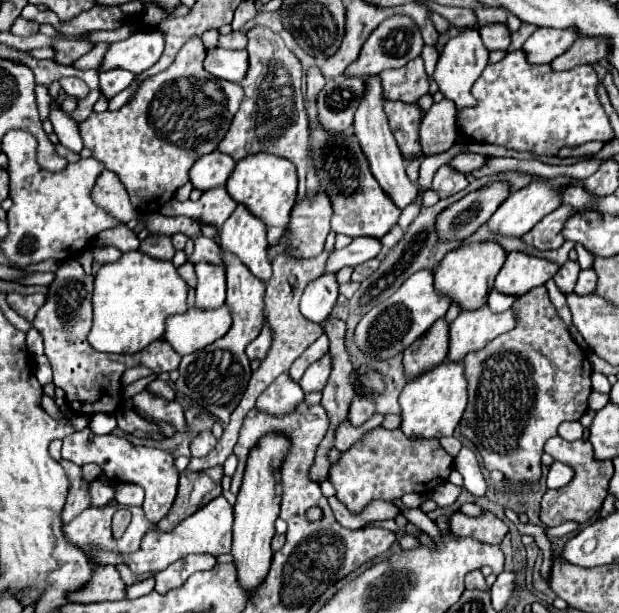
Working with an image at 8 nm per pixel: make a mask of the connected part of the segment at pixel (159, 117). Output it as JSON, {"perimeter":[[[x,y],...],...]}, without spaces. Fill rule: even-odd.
{"perimeter":[[[190,37],[166,71],[156,73],[140,83],[132,101],[128,101],[118,111],[92,111],[92,115],[84,123],[80,123],[84,147],[88,147],[92,151],[92,157],[102,161],[106,169],[116,171],[130,195],[132,207],[138,213],[160,211],[174,197],[176,189],[190,181],[190,167],[196,163],[196,159],[218,149],[220,141],[228,133],[232,117],[244,101],[244,89],[238,83],[230,83],[210,75],[204,69],[204,57],[206,49],[202,39]]]}

